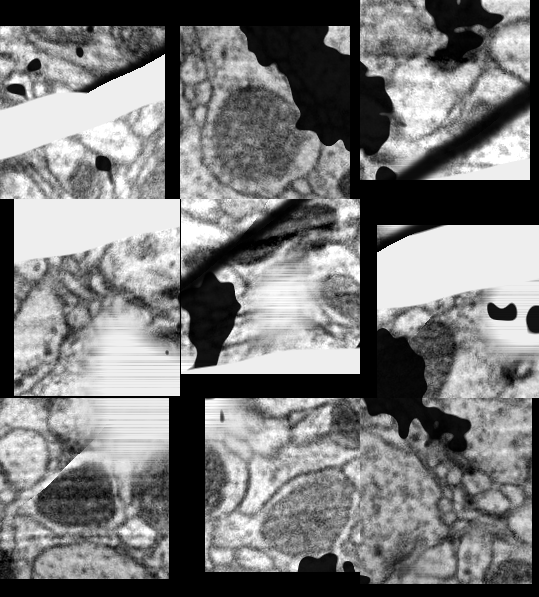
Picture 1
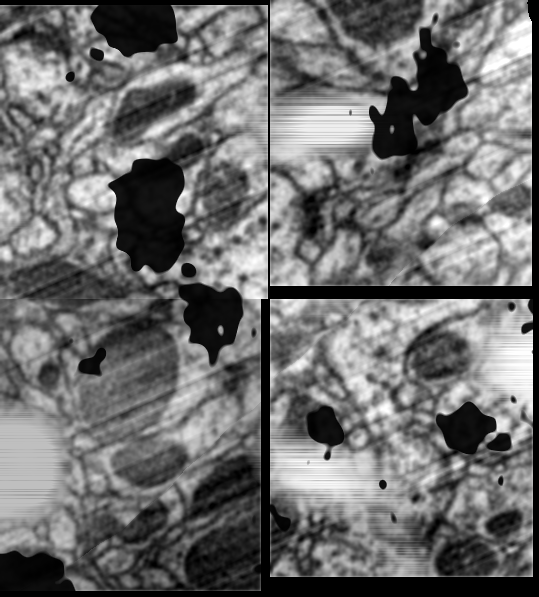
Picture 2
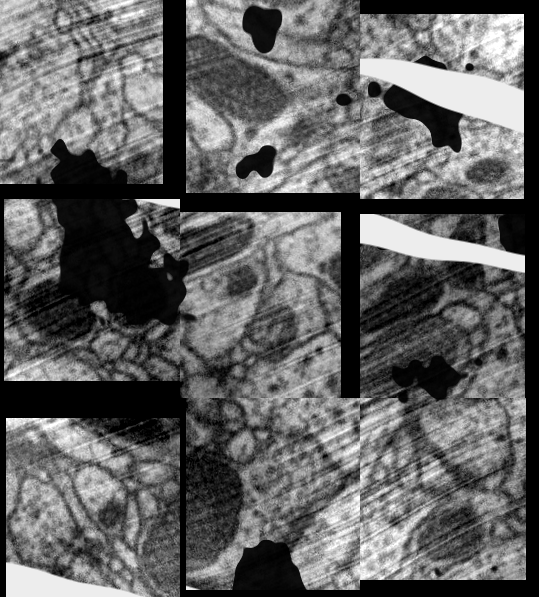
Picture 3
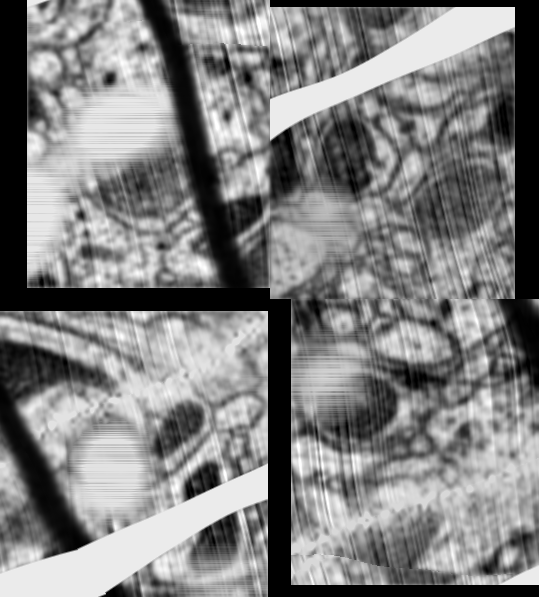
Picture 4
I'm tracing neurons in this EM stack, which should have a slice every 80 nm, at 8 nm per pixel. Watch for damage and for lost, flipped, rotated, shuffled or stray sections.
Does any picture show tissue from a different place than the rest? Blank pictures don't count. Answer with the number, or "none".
none

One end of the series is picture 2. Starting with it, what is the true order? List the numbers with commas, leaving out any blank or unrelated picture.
2, 3, 1, 4

